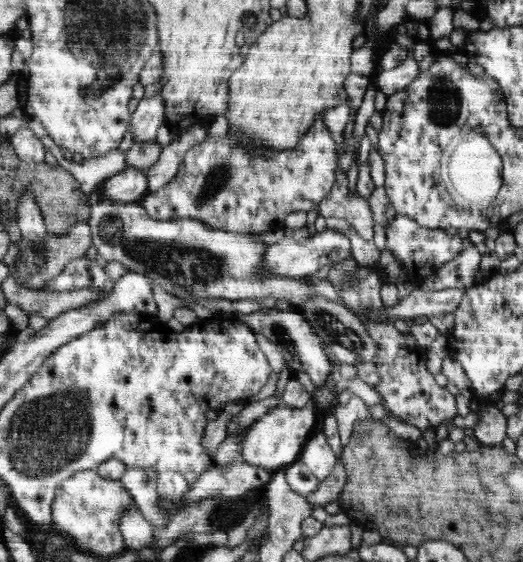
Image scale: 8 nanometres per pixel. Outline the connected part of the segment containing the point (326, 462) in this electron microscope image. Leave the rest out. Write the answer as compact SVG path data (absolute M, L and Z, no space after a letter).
M318 433L316 436L311 436L303 446L300 461L304 463L311 474L318 480L323 481L331 472L332 469L340 462L334 455L334 451L324 433Z

